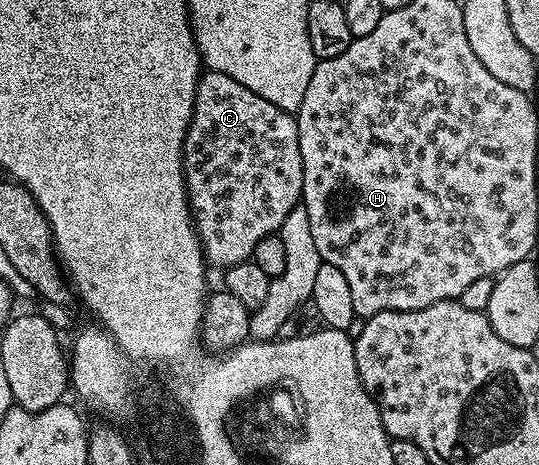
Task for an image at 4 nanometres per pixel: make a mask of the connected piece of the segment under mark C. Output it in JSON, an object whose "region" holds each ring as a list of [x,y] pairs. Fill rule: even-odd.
{"region":[[[212,71],[202,72],[195,91],[193,118],[185,136],[185,153],[181,156],[181,165],[185,168],[185,192],[189,194],[193,226],[197,228],[197,237],[201,240],[201,250],[205,253],[206,262],[212,268],[214,265],[218,271],[230,269],[235,263],[250,260],[259,239],[274,236],[280,230],[283,219],[287,219],[287,215],[291,215],[291,211],[298,208],[301,201],[303,159],[299,155],[299,131],[297,130],[296,116],[275,107],[275,103],[267,103],[267,99],[263,99],[263,95],[255,95],[255,91],[247,91],[247,87],[243,87],[243,83],[235,83],[235,79],[231,79],[231,75],[223,75]]]}

